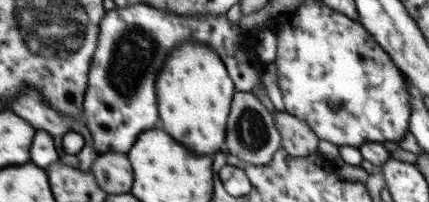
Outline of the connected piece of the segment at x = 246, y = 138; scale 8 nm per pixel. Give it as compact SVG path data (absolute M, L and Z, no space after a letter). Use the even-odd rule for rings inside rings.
M240 91L234 94L226 126L226 147L222 149L252 165L266 165L281 148L281 135L275 128L272 113L252 94Z

